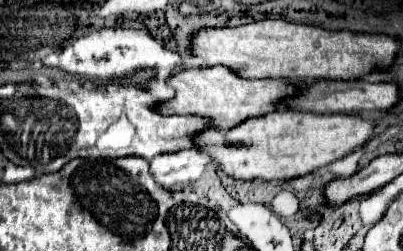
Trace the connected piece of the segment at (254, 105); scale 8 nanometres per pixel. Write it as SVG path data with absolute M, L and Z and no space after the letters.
M207 67L207 69L187 69L171 75L165 81L175 89L173 99L159 101L155 105L157 113L167 115L197 115L209 119L217 129L231 129L241 121L257 115L275 111L275 103L287 95L295 93L295 85L287 79L241 79L227 67Z

